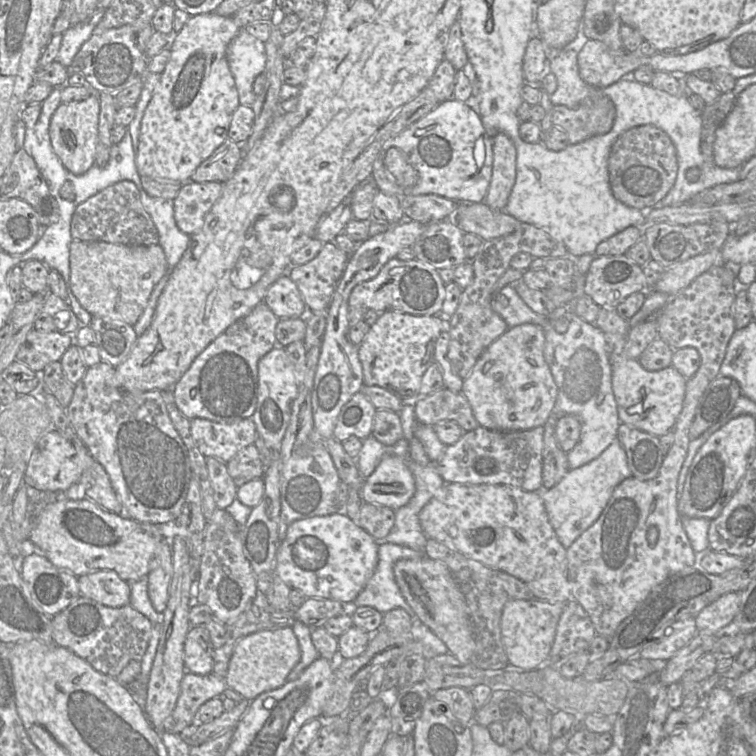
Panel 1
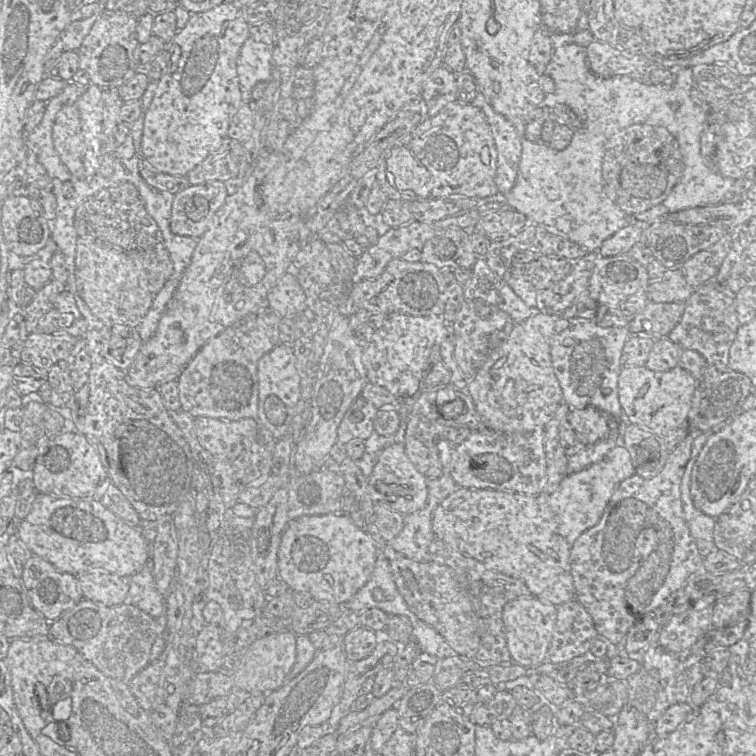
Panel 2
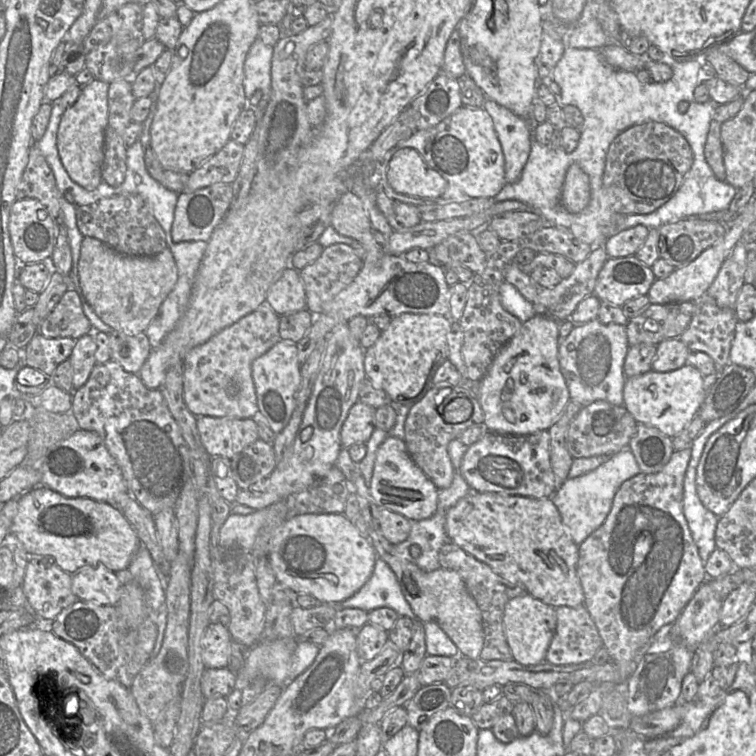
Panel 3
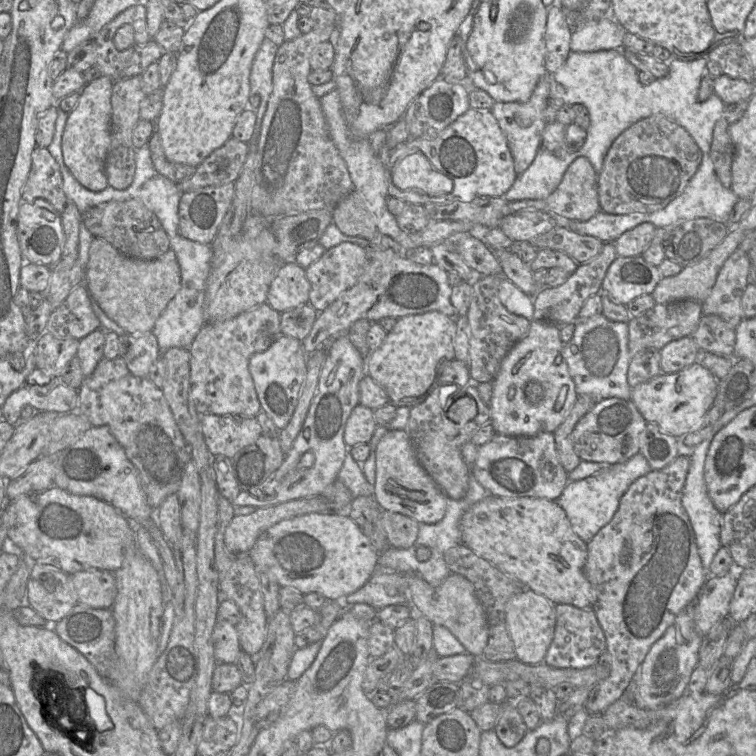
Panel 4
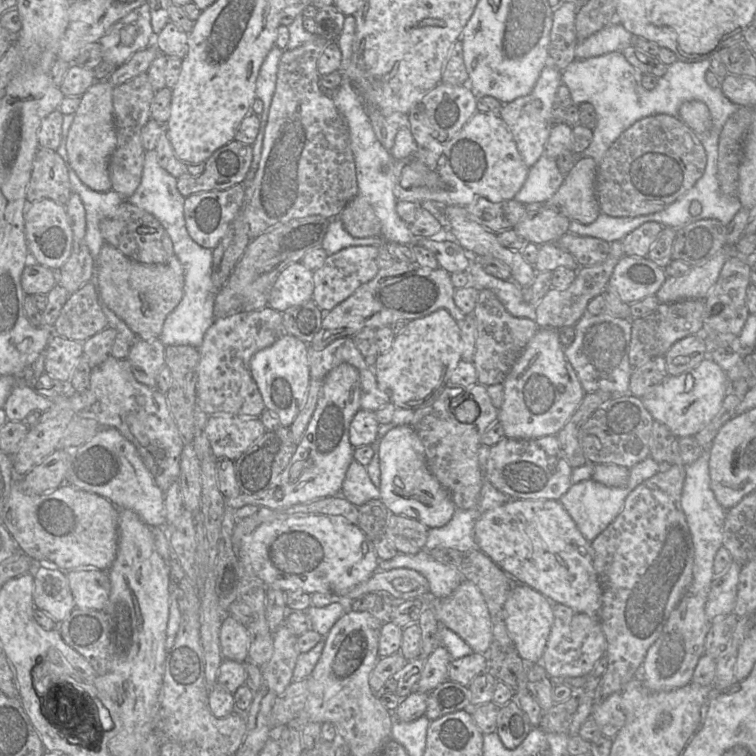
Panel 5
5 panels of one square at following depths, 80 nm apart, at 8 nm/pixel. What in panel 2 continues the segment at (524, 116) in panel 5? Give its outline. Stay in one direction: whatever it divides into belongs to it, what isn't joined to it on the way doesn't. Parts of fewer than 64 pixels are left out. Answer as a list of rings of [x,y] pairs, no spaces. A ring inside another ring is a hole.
[[[477,89],[473,106],[483,110],[498,152],[495,182],[501,194],[508,193],[516,183],[518,169],[522,157],[522,142],[512,122],[498,113]]]

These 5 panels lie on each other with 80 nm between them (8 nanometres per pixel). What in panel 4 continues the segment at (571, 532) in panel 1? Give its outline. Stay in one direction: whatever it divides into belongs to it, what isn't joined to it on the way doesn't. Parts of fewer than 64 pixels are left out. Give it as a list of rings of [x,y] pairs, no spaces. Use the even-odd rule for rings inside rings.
[[[638,453],[623,463],[606,465],[594,475],[577,481],[569,481],[557,500],[565,511],[574,532],[589,542],[618,510],[621,497],[638,478],[652,471],[648,461]]]

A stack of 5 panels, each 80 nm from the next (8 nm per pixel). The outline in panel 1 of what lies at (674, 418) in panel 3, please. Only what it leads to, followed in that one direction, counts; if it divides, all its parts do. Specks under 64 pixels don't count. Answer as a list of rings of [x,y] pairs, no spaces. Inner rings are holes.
[[[621,347],[613,348],[610,364],[620,422],[656,437],[670,432],[682,410],[687,379],[672,366],[658,371],[646,370],[638,360],[623,355]]]

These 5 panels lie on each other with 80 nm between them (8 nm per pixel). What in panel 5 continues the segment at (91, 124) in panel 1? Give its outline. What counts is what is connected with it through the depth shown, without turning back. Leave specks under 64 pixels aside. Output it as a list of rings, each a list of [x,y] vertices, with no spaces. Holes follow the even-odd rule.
[[[97,80],[80,96],[80,100],[66,139],[69,164],[79,179],[90,189],[107,192],[112,189],[108,171],[109,159],[117,144],[113,86],[108,80]]]

